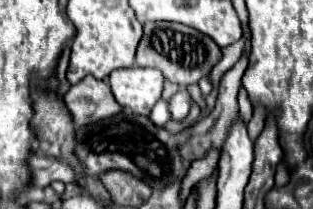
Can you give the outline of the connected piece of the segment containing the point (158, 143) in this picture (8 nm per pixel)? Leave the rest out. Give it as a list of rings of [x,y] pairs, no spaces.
[[[245,52],[237,64],[223,74],[219,82],[217,104],[203,122],[193,126],[191,130],[183,130],[179,134],[169,134],[163,128],[155,126],[149,118],[139,116],[131,110],[125,110],[117,116],[105,118],[91,126],[77,128],[77,148],[75,154],[85,166],[87,176],[101,176],[109,170],[125,170],[133,176],[141,178],[153,190],[161,190],[161,186],[169,186],[177,180],[183,180],[193,158],[203,158],[211,148],[221,152],[221,142],[225,142],[225,134],[229,134],[229,122],[233,122],[233,114],[239,112],[237,108],[237,94],[241,88],[241,76],[247,68],[249,54]]]

